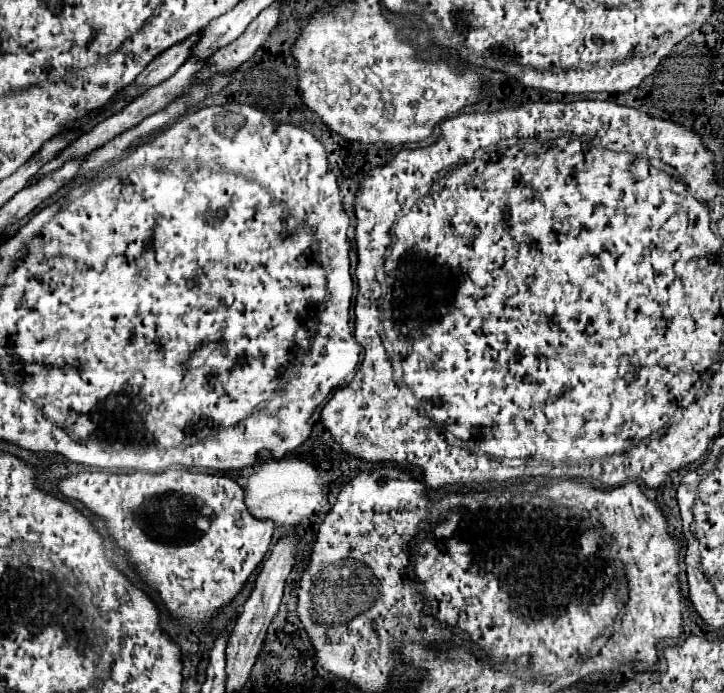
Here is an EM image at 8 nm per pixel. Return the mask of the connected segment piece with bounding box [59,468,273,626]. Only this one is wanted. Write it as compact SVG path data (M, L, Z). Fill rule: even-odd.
M173 468L161 474L81 472L65 476L59 488L67 498L83 502L91 512L105 518L109 534L119 548L131 554L139 576L159 592L173 618L191 626L205 624L239 594L245 580L267 554L273 536L273 522L253 518L243 502L245 494L239 484L219 474L193 472L187 468Z

